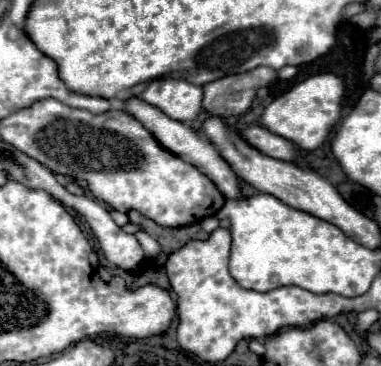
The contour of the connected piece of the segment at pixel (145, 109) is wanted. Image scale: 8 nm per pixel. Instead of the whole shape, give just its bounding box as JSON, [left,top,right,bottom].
[126,97,242,199]

